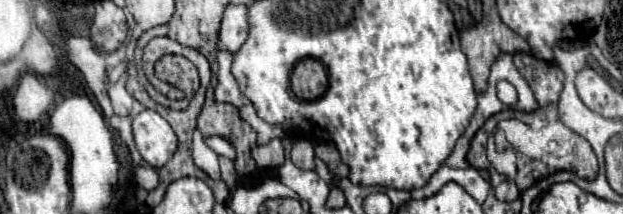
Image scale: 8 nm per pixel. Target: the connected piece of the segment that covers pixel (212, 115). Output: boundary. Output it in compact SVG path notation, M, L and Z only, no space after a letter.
M217 80L211 82L207 88L207 98L205 106L199 114L199 130L205 136L225 136L235 142L237 148L237 160L235 160L235 170L239 176L247 176L255 170L255 160L251 158L251 150L255 148L255 130L241 120L239 108L227 102L217 102L213 96Z

